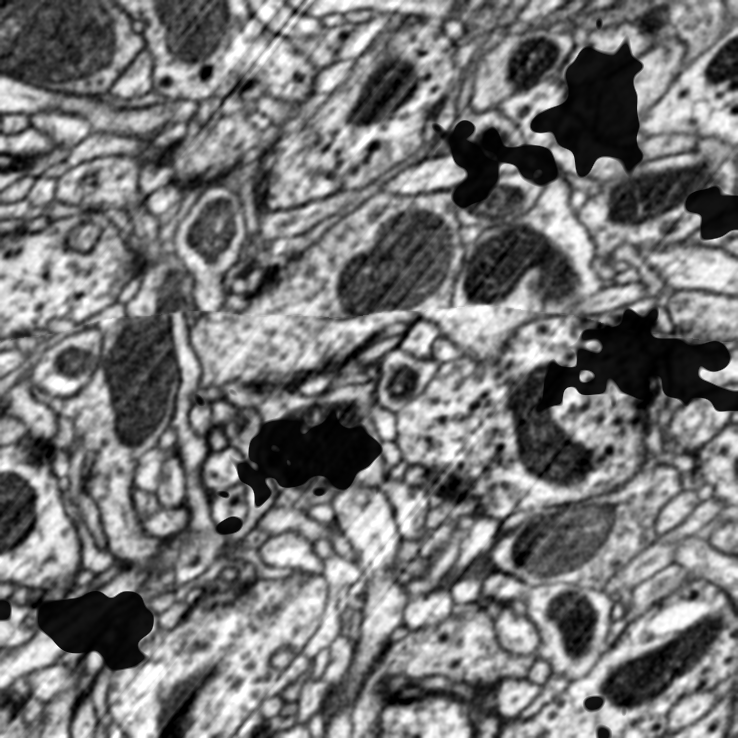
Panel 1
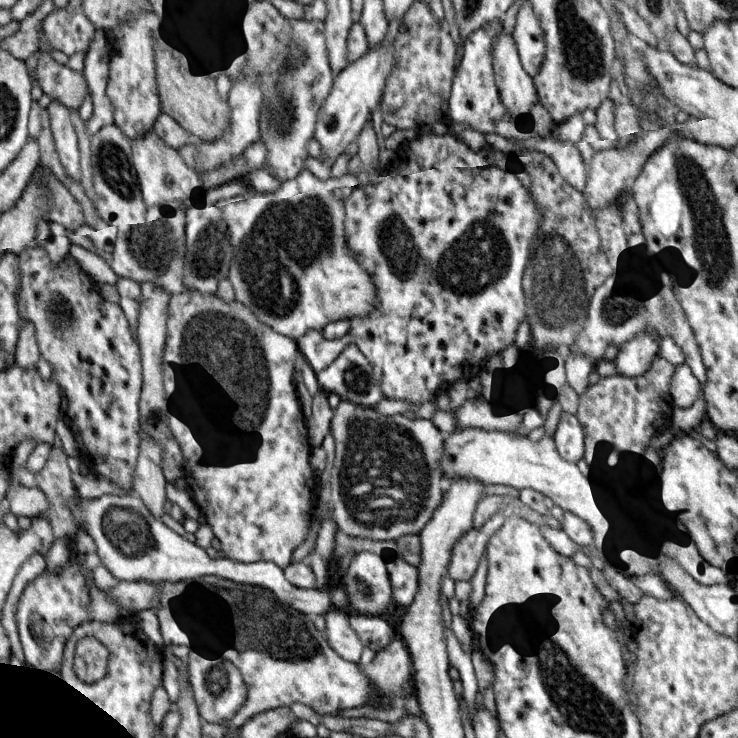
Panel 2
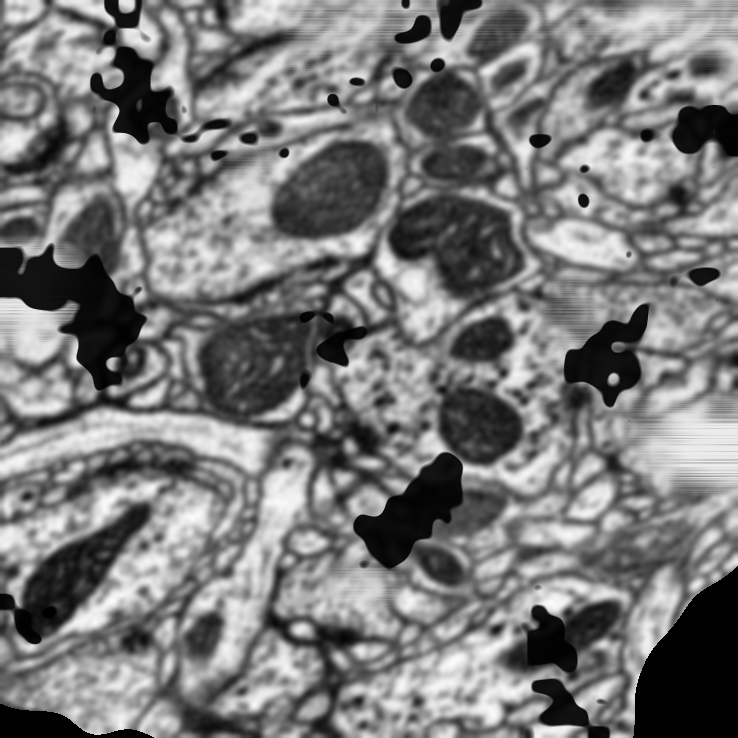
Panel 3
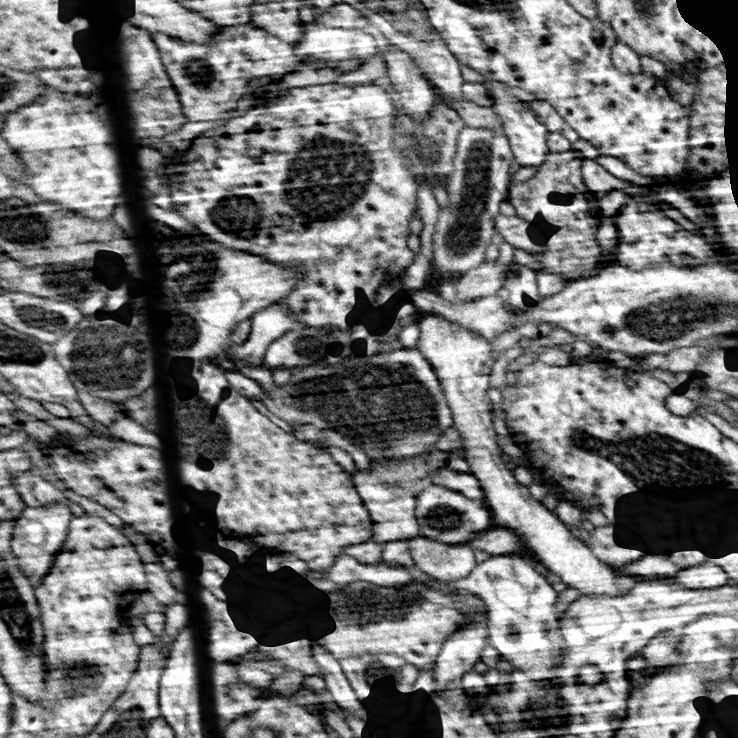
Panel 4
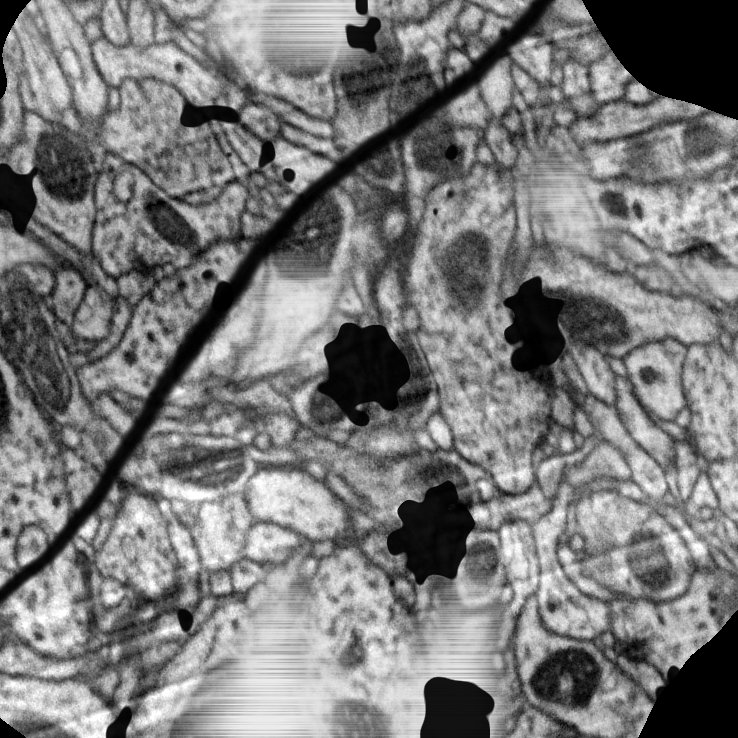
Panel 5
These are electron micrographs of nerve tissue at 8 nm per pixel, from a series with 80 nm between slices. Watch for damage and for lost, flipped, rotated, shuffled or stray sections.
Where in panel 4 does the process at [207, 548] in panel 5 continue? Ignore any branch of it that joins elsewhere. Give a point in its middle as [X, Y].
[485, 282]

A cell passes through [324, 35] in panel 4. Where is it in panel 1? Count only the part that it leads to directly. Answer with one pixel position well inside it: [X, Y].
[672, 515]

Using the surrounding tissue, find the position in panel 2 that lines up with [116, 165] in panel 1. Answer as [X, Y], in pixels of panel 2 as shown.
[34, 599]

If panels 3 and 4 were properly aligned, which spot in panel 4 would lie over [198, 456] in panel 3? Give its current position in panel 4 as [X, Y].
[495, 412]

